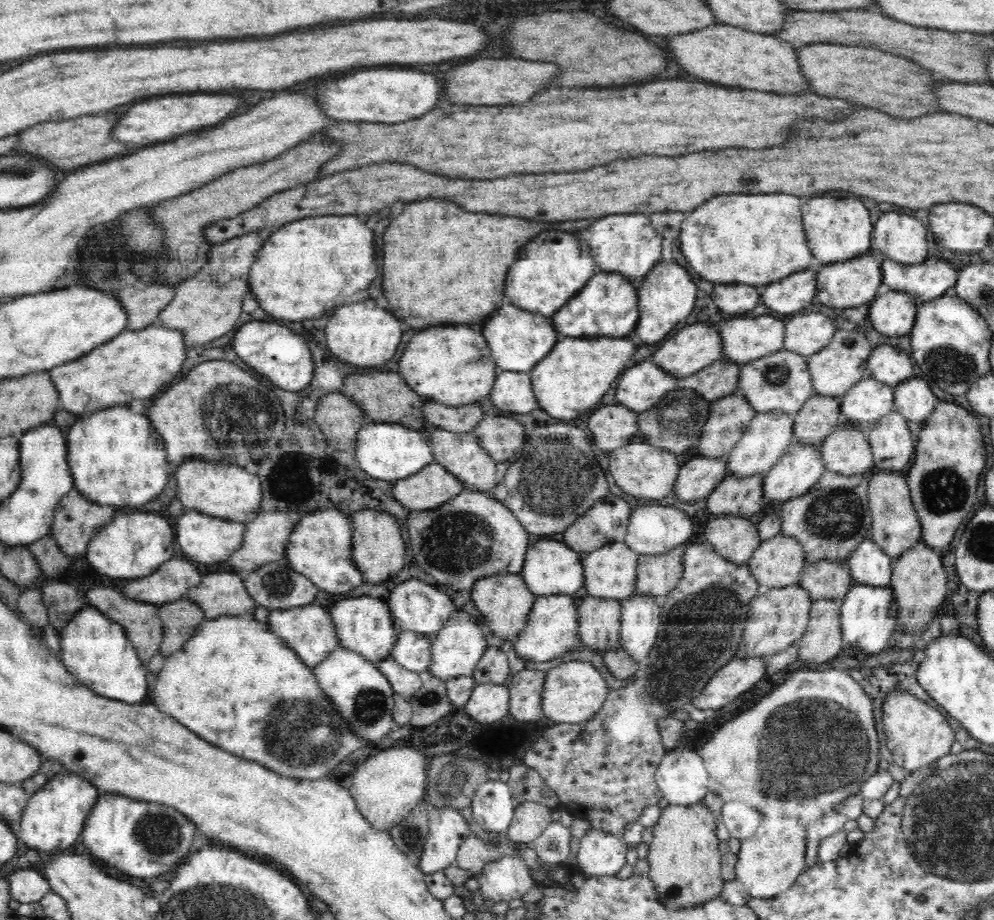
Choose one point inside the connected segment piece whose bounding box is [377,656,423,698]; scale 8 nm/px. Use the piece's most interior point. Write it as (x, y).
(404, 682)

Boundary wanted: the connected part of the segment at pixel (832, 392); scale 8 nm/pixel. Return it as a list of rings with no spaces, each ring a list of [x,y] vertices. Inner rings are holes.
[[[838,330],[828,346],[808,356],[808,371],[812,377],[814,393],[818,396],[842,398],[859,380],[866,377],[866,359],[871,354],[870,343],[862,333]]]

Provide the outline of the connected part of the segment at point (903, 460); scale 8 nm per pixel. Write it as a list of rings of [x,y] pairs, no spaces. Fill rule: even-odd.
[[[889,412],[866,433],[873,454],[872,471],[906,471],[916,447],[908,420],[902,414]]]

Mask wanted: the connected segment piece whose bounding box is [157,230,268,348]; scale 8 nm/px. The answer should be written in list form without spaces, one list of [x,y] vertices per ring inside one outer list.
[[[254,231],[212,244],[207,264],[192,278],[174,286],[175,297],[160,311],[158,326],[184,331],[186,348],[211,342],[234,330],[242,313],[244,296],[250,293],[249,276],[268,233]]]

